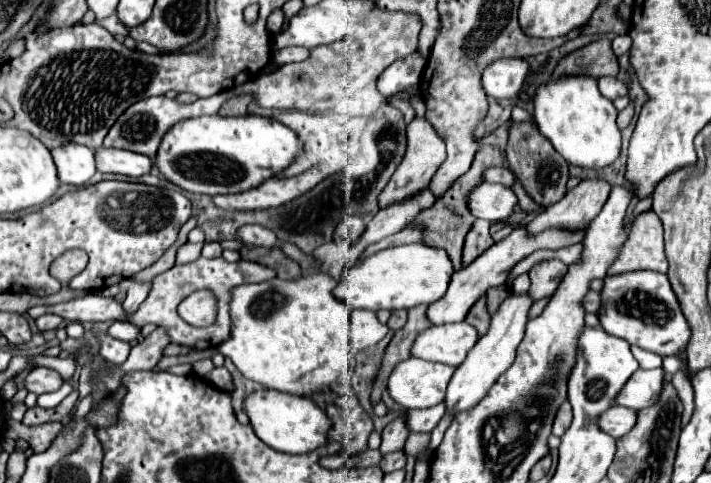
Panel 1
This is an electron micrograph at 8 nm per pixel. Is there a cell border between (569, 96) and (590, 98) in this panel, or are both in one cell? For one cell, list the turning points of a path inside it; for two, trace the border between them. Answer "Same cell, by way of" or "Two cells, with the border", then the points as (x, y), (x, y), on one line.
Same cell, by way of (580, 98)

